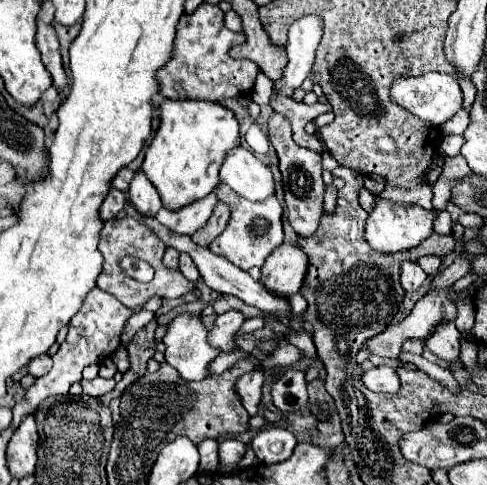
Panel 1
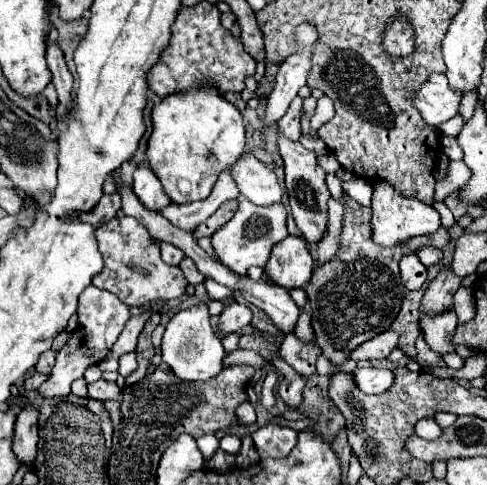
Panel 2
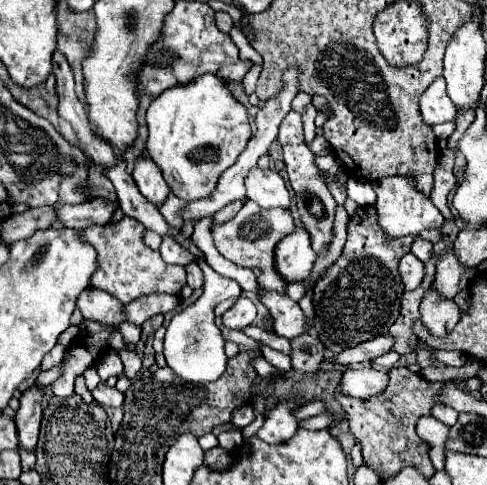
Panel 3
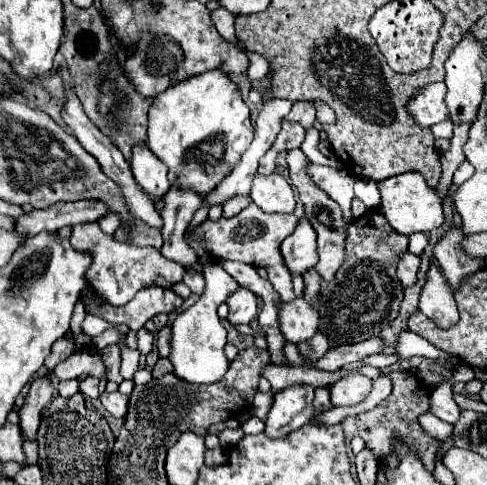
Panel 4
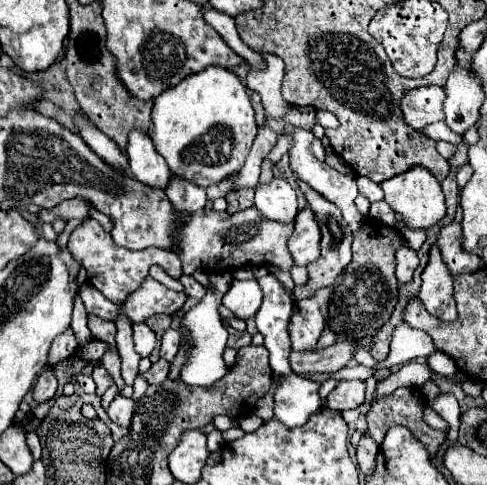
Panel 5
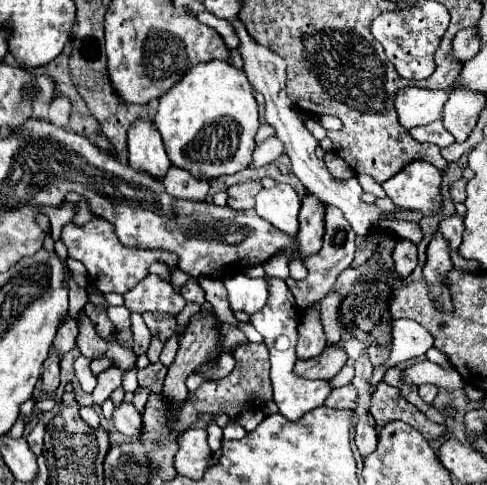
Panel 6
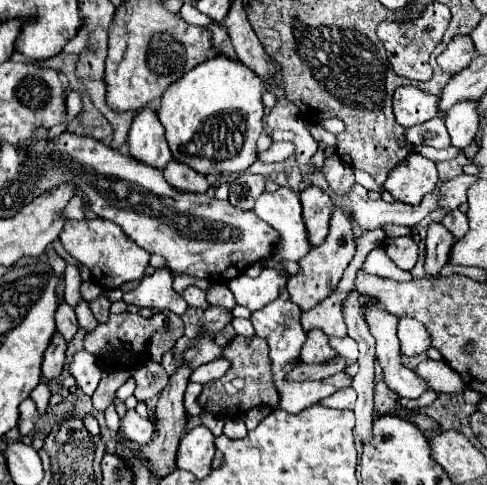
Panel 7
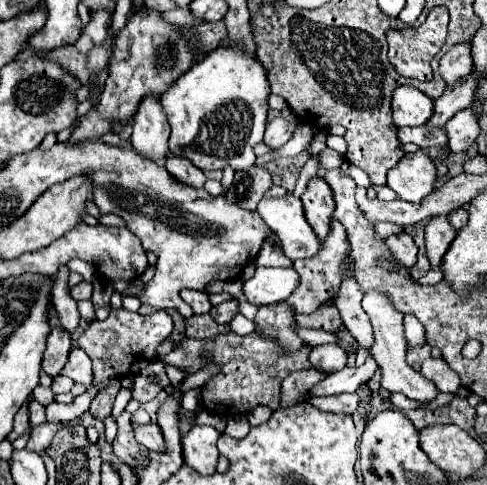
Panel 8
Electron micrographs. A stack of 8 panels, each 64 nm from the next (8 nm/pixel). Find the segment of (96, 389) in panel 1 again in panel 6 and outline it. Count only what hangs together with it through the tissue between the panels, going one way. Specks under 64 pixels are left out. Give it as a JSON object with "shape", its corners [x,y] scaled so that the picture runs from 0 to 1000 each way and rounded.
{"shape":[[[259,829],[234,841],[234,878],[242,891],[267,903],[283,903],[296,891],[296,870],[287,849],[275,841],[275,833],[259,833]]]}

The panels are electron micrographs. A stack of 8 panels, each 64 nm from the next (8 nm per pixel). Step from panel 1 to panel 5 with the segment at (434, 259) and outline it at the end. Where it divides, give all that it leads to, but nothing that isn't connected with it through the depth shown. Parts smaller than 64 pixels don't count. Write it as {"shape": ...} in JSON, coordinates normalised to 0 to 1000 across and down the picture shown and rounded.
{"shape":[[[813,458],[813,470],[821,474],[821,482],[838,495],[838,503],[850,511],[850,515],[858,515],[867,503],[871,503],[871,495],[875,495],[875,478],[867,474],[867,470],[838,470],[838,466],[830,466],[830,462],[821,462],[821,458]]]}

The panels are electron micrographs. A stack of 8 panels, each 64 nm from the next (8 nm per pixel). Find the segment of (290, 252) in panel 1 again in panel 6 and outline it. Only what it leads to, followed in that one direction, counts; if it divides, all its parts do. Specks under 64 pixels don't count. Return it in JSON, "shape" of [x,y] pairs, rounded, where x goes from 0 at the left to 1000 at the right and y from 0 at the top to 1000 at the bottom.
{"shape":[[[637,396],[624,400],[620,433],[616,433],[616,478],[612,478],[616,528],[645,524],[661,511],[665,429],[669,429],[669,421],[661,412],[653,412],[653,404],[641,404]]]}

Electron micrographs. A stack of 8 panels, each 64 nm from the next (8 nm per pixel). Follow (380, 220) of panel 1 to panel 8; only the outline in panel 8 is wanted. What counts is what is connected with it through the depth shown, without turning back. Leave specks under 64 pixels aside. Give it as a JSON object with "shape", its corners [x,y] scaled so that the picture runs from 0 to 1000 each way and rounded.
{"shape":[[[867,309],[834,318],[830,330],[821,330],[821,338],[797,355],[797,384],[817,400],[821,412],[862,416],[891,392],[891,375],[895,342]]]}

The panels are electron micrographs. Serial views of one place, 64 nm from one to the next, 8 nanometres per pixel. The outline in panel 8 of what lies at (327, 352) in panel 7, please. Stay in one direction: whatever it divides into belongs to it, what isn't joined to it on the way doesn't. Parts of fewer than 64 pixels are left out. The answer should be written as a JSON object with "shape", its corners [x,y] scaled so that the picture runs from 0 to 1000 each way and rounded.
{"shape":[[[661,709],[661,713],[641,718],[637,746],[649,763],[682,771],[682,767],[698,767],[702,759],[715,755],[715,734],[694,709]]]}

